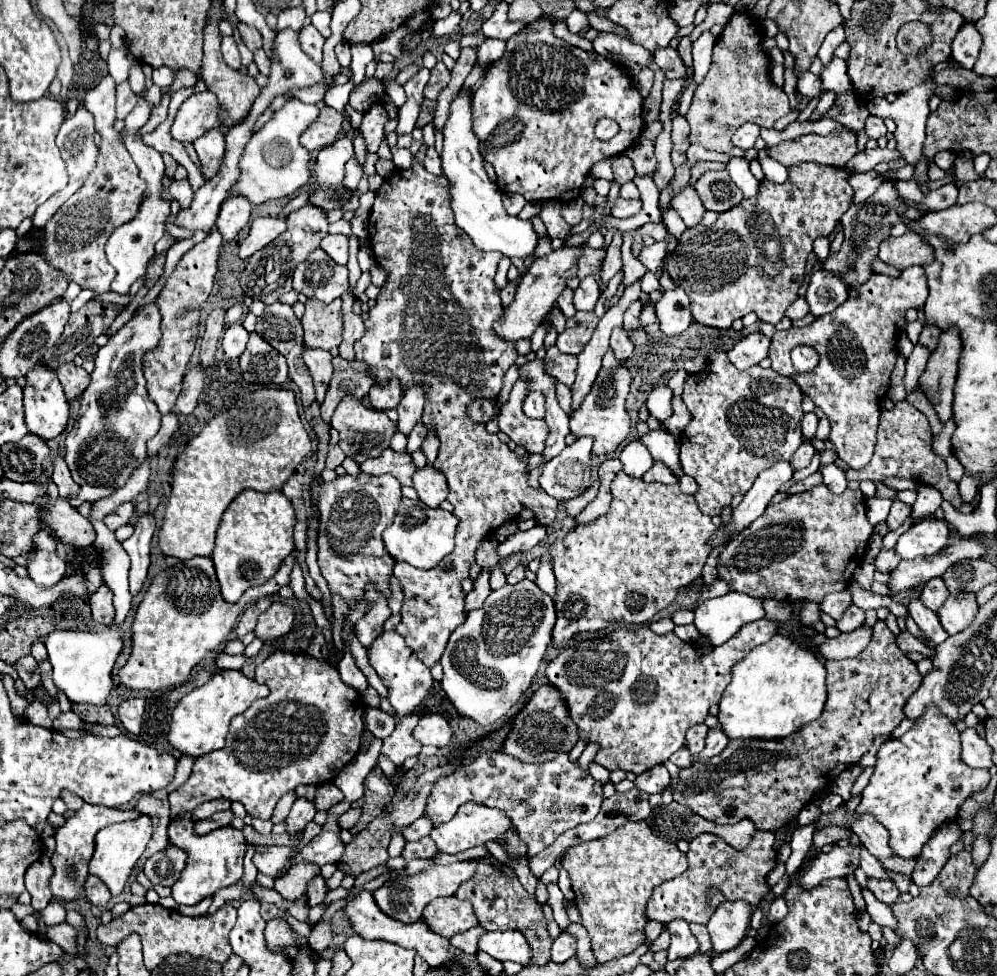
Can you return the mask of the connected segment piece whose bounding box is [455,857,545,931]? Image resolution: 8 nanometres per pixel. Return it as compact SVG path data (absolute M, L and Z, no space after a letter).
M479 857L477 871L473 873L469 881L459 885L455 897L461 901L469 901L473 905L477 921L485 931L507 931L507 929L521 929L525 921L545 919L541 913L541 905L535 901L535 897L531 897L531 901L525 903L527 905L525 909L517 909L517 901L523 899L521 893L525 893L525 889L519 883L517 873L511 867L497 863L495 857Z

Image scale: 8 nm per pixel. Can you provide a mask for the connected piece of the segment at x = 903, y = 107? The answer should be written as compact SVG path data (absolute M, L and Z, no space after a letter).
M929 73L925 85L917 85L915 89L901 93L895 103L887 103L885 99L875 99L875 101L867 103L867 109L871 115L893 117L893 121L897 123L897 129L893 133L897 139L897 151L901 151L903 159L911 165L915 165L921 157L921 149L923 149L923 141L925 141L925 123L929 117L929 99L933 93L935 93L935 79L933 79L933 73Z

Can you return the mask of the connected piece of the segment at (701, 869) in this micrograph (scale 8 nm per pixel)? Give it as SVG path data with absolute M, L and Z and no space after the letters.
M757 831L757 837L747 845L747 849L737 851L729 849L725 841L719 837L713 837L709 833L697 835L691 843L691 849L687 853L689 867L679 877L667 881L665 885L659 885L651 899L647 901L645 915L651 921L669 923L671 919L685 919L687 923L707 923L715 911L715 907L709 907L709 889L719 889L727 901L743 899L749 905L757 905L765 893L767 893L767 873L777 865L777 851L775 851L775 837L771 831Z

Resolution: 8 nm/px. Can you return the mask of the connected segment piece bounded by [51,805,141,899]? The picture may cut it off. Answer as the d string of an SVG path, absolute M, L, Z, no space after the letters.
M83 805L77 813L73 813L63 827L59 827L55 831L55 841L57 841L57 849L51 857L51 863L55 867L55 875L51 879L51 891L55 893L55 897L61 899L77 899L79 895L83 895L83 885L87 879L87 865L89 859L93 855L95 849L95 835L101 827L119 823L119 821L127 821L127 819L135 819L137 815L141 815L137 809L131 811L119 811L119 809L103 809L97 805Z

